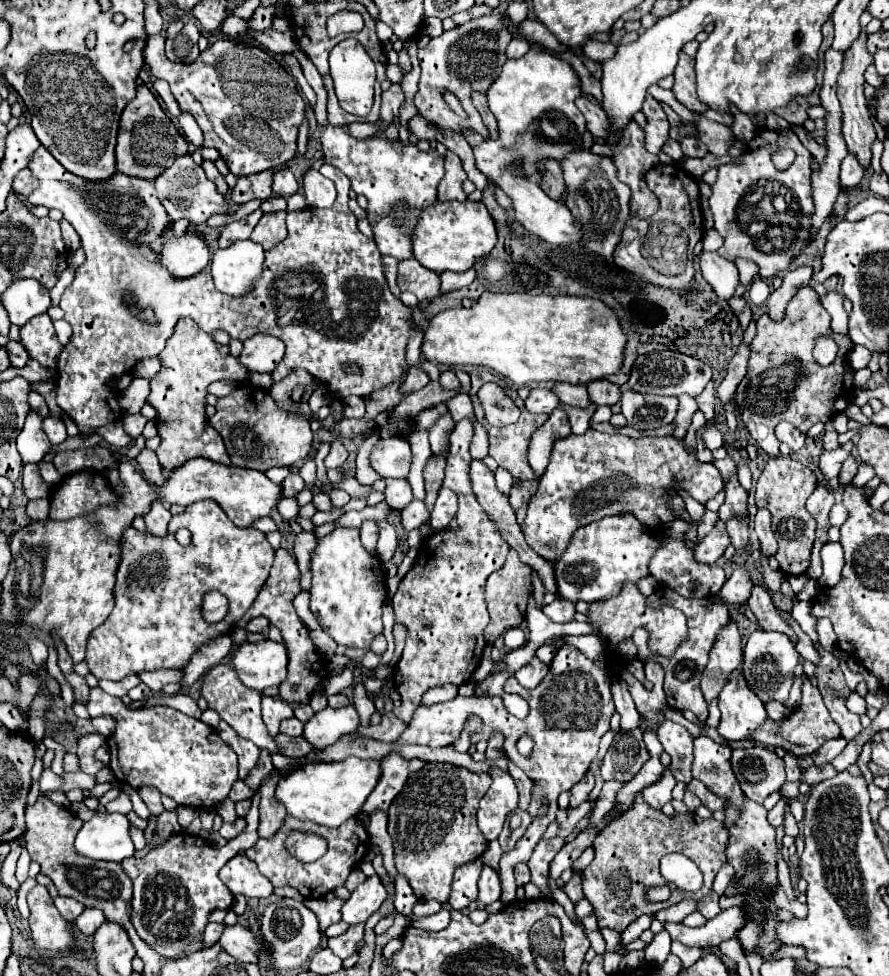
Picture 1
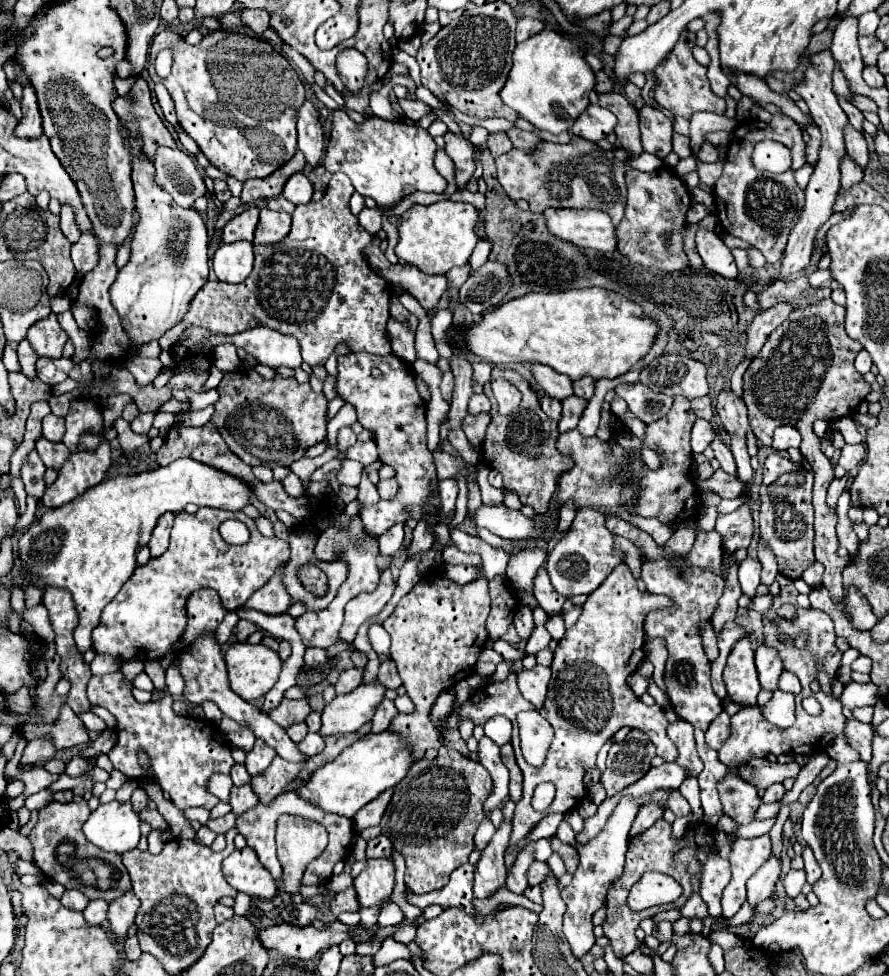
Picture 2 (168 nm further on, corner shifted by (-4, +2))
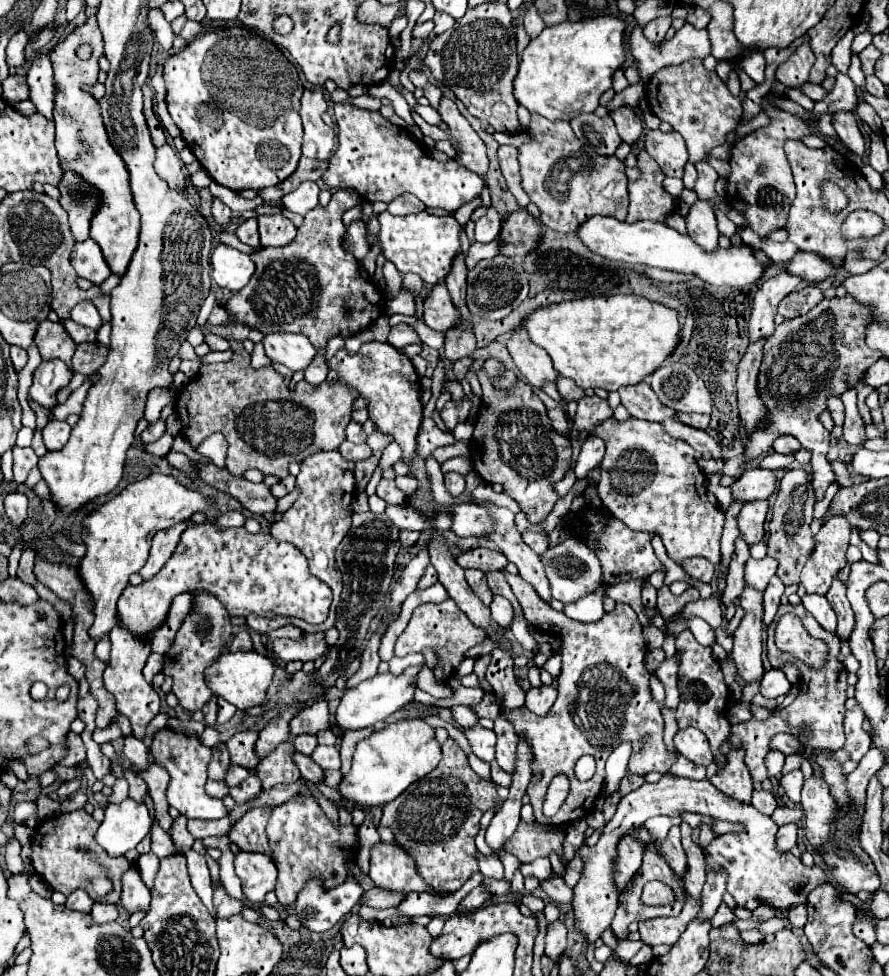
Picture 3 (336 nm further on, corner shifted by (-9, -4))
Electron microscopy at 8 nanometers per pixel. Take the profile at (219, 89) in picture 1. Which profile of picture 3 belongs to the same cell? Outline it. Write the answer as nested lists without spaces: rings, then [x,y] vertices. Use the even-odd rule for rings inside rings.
[[[234,26],[196,36],[182,52],[164,62],[166,104],[172,120],[212,180],[234,192],[276,186],[296,170],[300,160],[302,120],[298,110],[304,88],[296,66],[278,48],[266,46],[276,44],[246,28]]]

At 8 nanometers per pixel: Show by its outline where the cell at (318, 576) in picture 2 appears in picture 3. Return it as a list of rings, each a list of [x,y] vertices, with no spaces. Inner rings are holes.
[[[204,522],[204,524],[194,524],[188,526],[178,542],[176,552],[172,558],[164,564],[164,568],[150,580],[142,582],[140,586],[128,586],[120,600],[118,600],[118,622],[122,628],[130,630],[134,638],[146,640],[162,622],[166,622],[166,612],[170,608],[170,602],[182,594],[182,592],[208,592],[214,594],[224,608],[228,610],[230,616],[248,616],[248,614],[258,614],[258,616],[298,616],[310,624],[322,624],[328,618],[328,610],[332,604],[332,590],[322,582],[320,578],[314,578],[308,566],[308,558],[288,542],[278,542],[274,540],[268,532],[260,534],[250,534],[246,528],[230,528],[230,530],[218,530],[214,522]]]

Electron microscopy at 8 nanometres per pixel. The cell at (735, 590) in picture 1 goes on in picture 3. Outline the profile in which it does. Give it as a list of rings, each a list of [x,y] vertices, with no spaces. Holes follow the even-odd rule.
[[[766,556],[762,560],[750,558],[746,562],[746,584],[758,592],[764,592],[768,586],[768,580],[776,574],[776,566],[778,566],[778,562],[770,556]]]

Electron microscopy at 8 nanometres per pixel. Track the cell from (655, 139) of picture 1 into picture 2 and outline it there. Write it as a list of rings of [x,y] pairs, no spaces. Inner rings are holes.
[[[645,104],[639,110],[639,128],[641,128],[643,150],[665,160],[665,156],[673,150],[671,146],[673,122],[661,110]]]

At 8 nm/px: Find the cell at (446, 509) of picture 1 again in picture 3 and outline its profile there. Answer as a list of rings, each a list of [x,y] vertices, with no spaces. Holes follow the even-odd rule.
[[[454,472],[446,474],[444,484],[446,484],[448,494],[452,494],[452,496],[458,496],[464,492],[464,476],[462,474],[454,474]]]

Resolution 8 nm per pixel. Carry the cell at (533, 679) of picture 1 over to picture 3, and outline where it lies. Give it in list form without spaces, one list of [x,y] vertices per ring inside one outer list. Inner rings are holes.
[[[540,686],[540,688],[528,688],[526,690],[526,708],[538,716],[544,716],[556,700],[556,688],[554,686]]]

